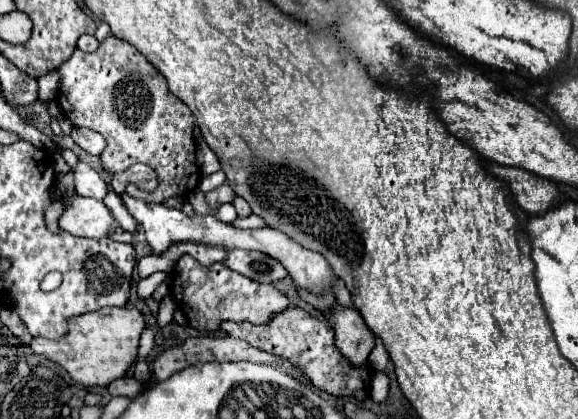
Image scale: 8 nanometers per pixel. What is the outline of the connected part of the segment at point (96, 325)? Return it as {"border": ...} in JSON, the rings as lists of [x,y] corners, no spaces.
{"border":[[[102,308],[100,312],[74,316],[68,320],[68,326],[68,336],[60,340],[33,338],[30,348],[62,366],[72,380],[82,386],[108,386],[110,382],[124,378],[130,366],[136,362],[140,334],[146,328],[146,320],[136,308]]]}

